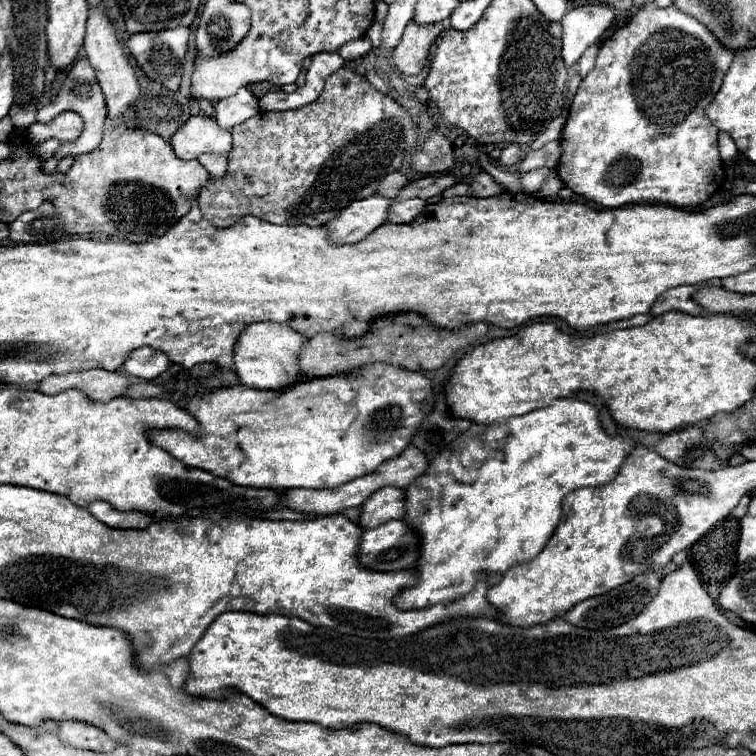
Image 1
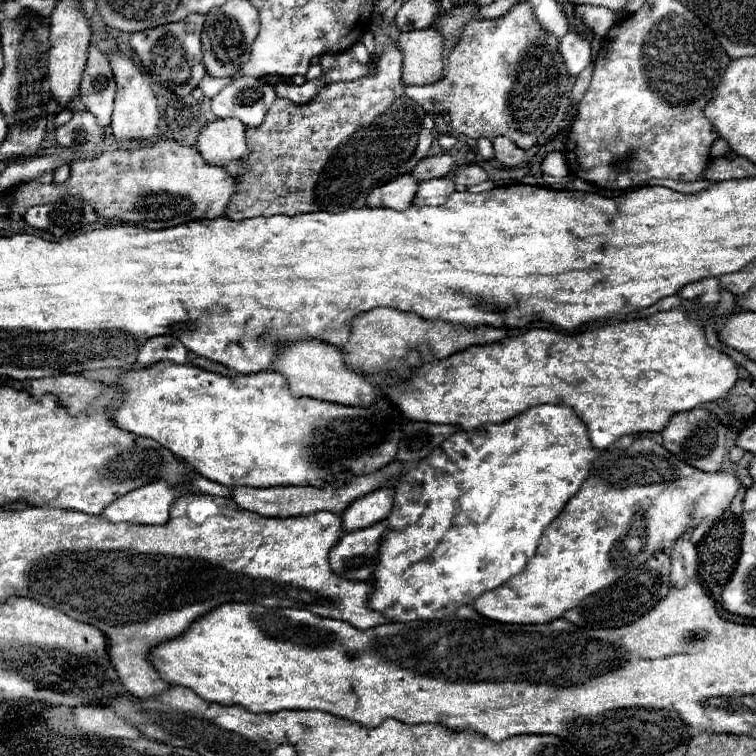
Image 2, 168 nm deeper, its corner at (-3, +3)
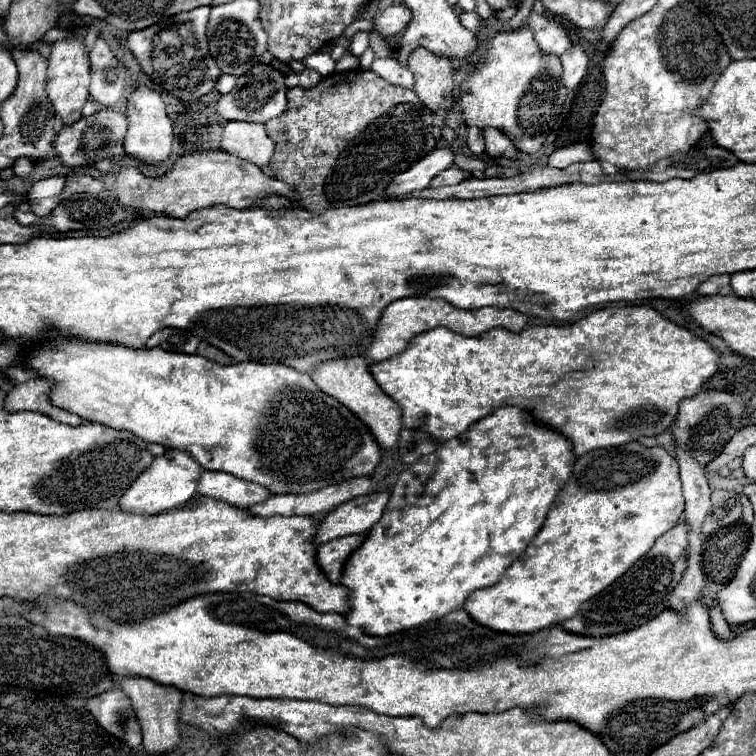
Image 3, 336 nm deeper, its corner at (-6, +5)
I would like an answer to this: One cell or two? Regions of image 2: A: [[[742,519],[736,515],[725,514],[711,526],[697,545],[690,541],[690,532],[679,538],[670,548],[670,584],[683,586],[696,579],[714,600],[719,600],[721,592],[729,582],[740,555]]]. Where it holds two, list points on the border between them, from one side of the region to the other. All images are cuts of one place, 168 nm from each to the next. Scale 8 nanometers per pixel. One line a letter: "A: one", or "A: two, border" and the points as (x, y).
A: two, border (696, 545), (697, 562), (696, 578)

